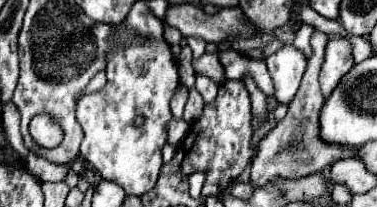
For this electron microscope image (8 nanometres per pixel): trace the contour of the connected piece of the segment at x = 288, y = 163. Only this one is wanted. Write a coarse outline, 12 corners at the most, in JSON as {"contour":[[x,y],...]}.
{"contour":[[327,34],[313,54],[287,116],[259,142],[251,184],[315,174],[359,150],[319,136],[319,90]]}

